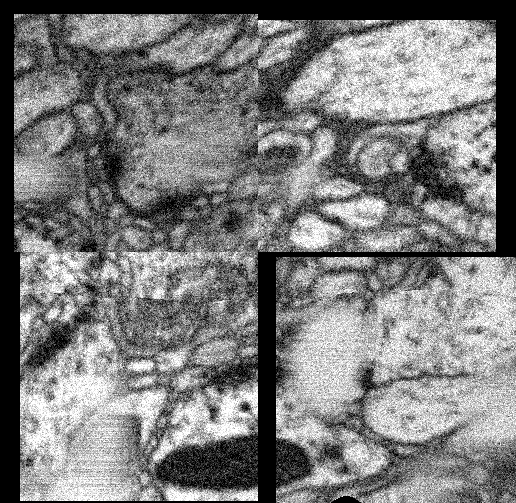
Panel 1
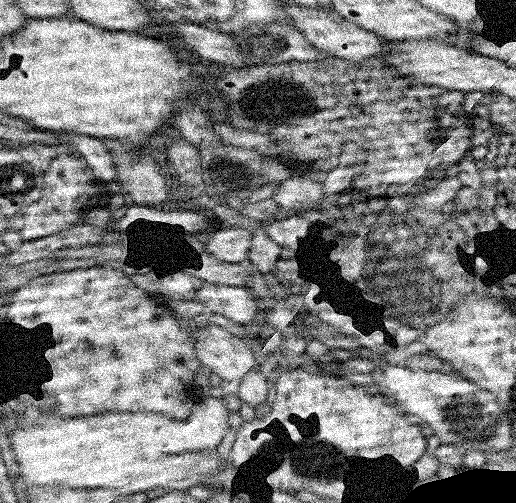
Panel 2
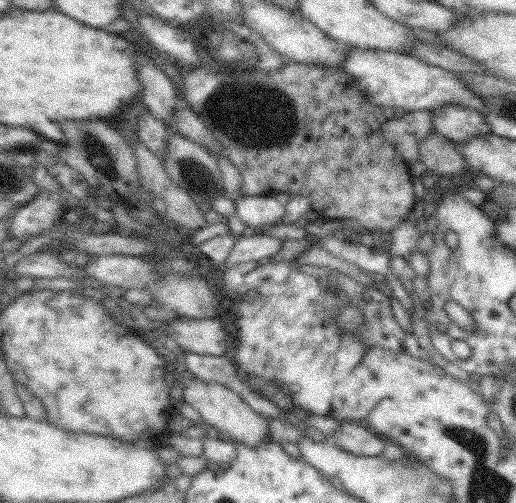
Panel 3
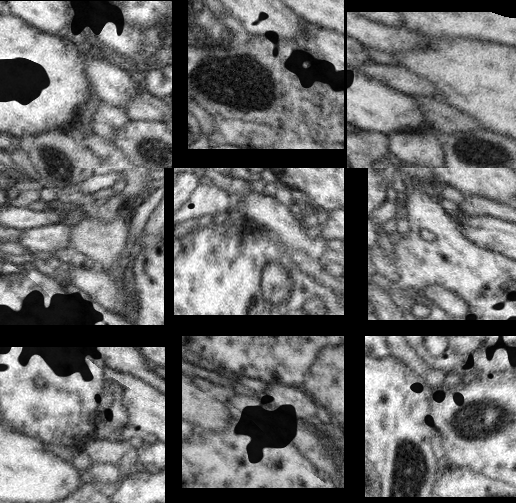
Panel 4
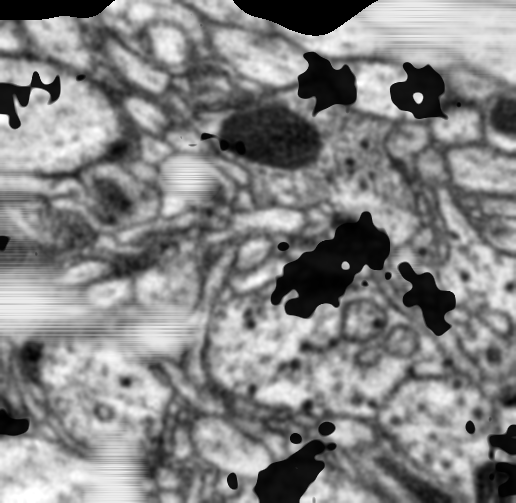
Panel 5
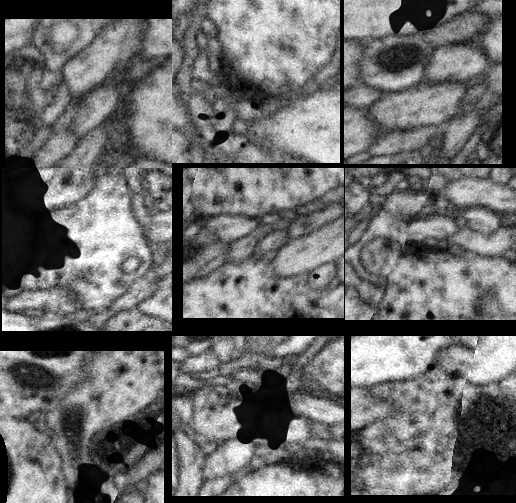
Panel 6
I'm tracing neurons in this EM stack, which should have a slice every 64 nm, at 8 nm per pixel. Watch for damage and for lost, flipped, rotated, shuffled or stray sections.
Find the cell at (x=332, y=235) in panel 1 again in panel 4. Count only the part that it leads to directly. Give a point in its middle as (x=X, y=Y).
(x=184, y=186)

